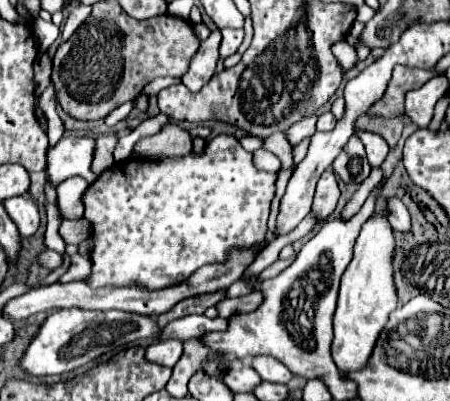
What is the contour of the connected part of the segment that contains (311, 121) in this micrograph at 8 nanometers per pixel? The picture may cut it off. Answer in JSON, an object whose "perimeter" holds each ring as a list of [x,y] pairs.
{"perimeter":[[[309,116],[309,118],[303,118],[301,122],[293,124],[289,130],[287,130],[287,136],[293,144],[297,144],[299,140],[315,134],[315,122],[317,122],[317,116]]]}

